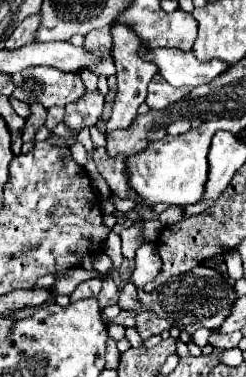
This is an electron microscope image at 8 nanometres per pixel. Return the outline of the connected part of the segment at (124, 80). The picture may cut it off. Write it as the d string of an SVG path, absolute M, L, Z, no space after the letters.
M113 23L111 35L113 35L113 61L115 61L115 67L117 67L117 85L119 85L119 91L117 91L115 101L113 101L113 115L107 121L105 133L111 133L115 129L127 129L131 125L131 121L137 117L137 107L147 97L147 85L149 85L149 81L157 73L155 63L143 61L143 59L137 57L137 49L141 47L141 41L135 37L135 33L131 33L131 29Z

